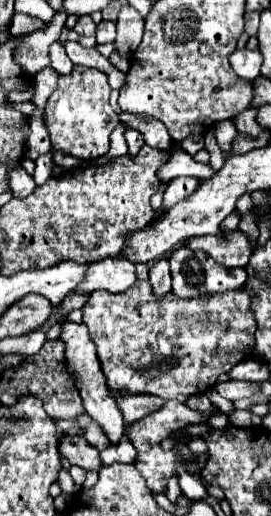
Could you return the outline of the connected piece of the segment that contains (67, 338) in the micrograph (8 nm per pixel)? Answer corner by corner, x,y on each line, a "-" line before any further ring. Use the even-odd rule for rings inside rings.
67,320
59,338
67,346
65,360
69,362
69,366
73,366
73,374
77,374
77,386
81,386
81,396
85,398
87,414
91,416
91,420
95,420
103,428
105,436
115,446
123,438
123,418
121,418
121,412
117,410
117,404
113,402
113,398
109,394
109,388
105,384
105,376
101,374
97,350
95,350
95,344
91,340
87,326
85,324
73,324
73,322

